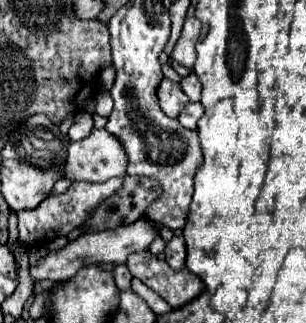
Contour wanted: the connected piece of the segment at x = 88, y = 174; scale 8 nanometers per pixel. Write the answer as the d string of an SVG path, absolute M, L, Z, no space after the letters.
M93 129L87 139L69 145L65 177L71 181L103 183L111 177L123 177L125 171L127 151L105 129Z

